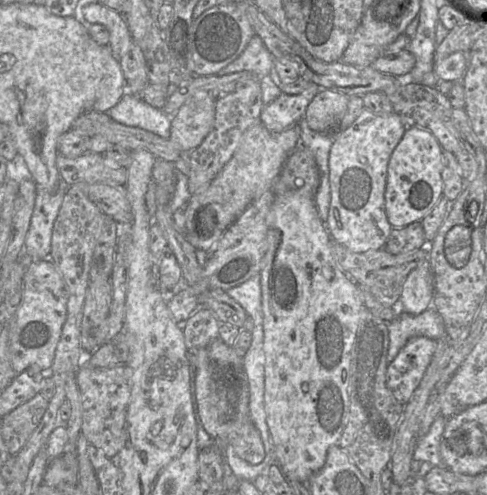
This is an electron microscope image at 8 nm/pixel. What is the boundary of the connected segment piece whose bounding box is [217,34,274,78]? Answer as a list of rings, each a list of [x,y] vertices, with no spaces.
[[[254,35],[243,52],[217,75],[232,74],[240,71],[248,71],[262,78],[274,73],[274,57],[258,35]]]

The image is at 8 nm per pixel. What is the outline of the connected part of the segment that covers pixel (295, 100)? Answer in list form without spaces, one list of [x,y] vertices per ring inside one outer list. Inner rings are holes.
[[[314,83],[300,94],[281,93],[275,100],[264,105],[259,121],[271,132],[279,133],[296,126],[305,117],[306,109],[321,87]]]

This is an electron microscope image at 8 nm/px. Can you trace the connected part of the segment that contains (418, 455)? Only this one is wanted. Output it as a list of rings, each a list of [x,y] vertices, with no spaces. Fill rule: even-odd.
[[[442,415],[437,416],[428,433],[418,440],[413,459],[422,463],[417,477],[424,479],[434,466],[445,467],[440,455],[440,443],[448,419]]]

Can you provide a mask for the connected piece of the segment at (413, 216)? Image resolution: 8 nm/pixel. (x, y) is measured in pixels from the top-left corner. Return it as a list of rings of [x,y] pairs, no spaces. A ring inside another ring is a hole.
[[[407,126],[388,163],[385,210],[393,228],[420,222],[443,196],[442,152],[432,133],[417,126]]]

